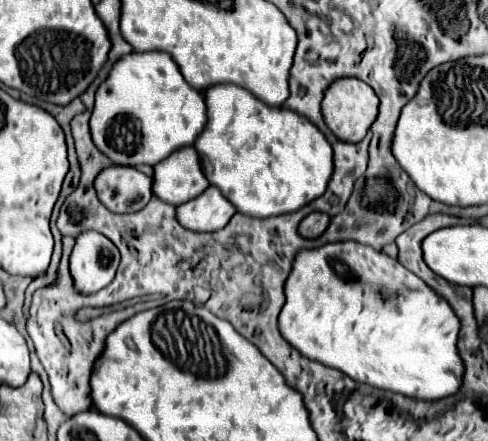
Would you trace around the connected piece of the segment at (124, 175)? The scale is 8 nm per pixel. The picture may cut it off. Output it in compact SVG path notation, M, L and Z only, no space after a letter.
M106 167L94 187L100 203L112 213L140 211L152 197L152 179L134 167Z

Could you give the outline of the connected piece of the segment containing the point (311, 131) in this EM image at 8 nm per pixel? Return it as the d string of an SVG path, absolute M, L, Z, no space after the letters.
M218 85L206 91L206 113L208 123L198 135L194 147L200 155L202 171L210 185L218 187L220 193L236 207L236 211L250 217L272 217L282 213L298 211L302 205L314 201L326 191L332 175L332 147L326 137L308 119L294 111L270 107L256 99L242 87Z

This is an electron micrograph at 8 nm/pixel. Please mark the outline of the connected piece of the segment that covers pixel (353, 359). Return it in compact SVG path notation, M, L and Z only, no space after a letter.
M356 241L328 243L296 255L284 285L286 303L278 327L282 337L304 357L342 371L354 381L368 383L416 399L436 401L460 389L464 365L456 351L460 321L452 307L396 259Z

